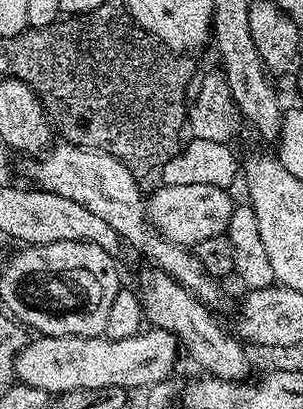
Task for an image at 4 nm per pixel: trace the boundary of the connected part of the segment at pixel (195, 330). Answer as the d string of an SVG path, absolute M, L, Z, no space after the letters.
M148 268L141 274L141 307L145 309L145 321L150 327L166 330L177 335L183 350L190 354L206 375L240 382L248 379L249 358L245 355L246 347L240 337L232 333L225 334L225 330L213 319L214 311L191 293L183 284L179 284L167 272L156 268Z

